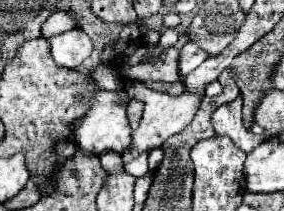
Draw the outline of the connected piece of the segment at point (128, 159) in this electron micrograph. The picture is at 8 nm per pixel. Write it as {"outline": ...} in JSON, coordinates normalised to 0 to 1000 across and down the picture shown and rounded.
{"outline":[[[444,389],[444,427],[451,427],[451,445],[465,464],[500,474],[514,493],[500,569],[493,569],[493,597],[465,626],[465,692],[444,720],[430,720],[430,787],[437,787],[437,806],[486,844],[486,834],[507,834],[528,806],[521,796],[521,730],[528,730],[528,711],[563,701],[599,645],[613,645],[641,607],[655,607],[676,578],[697,502],[704,502],[704,474],[683,445],[592,455],[592,445],[570,445],[570,436],[542,436],[528,417],[514,417],[500,389]]]}

